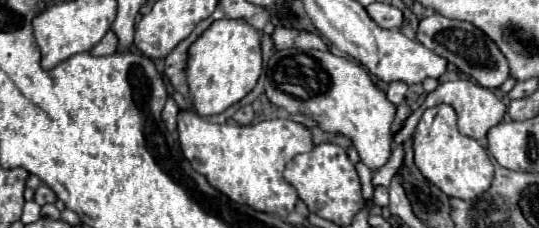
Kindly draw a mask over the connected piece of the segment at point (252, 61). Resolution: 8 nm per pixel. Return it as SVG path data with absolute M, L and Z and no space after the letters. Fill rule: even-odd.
M221 18L215 20L187 52L187 84L193 96L193 106L201 116L211 116L237 104L253 90L263 70L261 34L247 20Z

